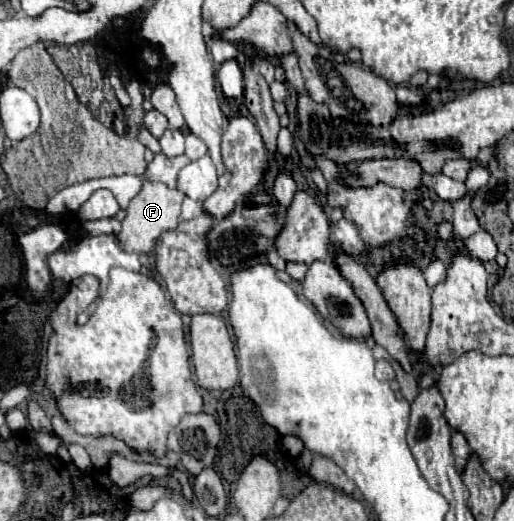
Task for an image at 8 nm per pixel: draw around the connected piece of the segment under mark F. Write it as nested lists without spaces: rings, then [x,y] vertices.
[[[143,183],[139,195],[127,205],[127,217],[123,219],[123,229],[117,235],[119,245],[123,251],[129,253],[151,253],[155,247],[155,239],[177,227],[179,223],[179,215],[181,215],[181,199],[175,199],[175,195],[185,197],[181,191],[177,189],[169,189],[163,183]]]

